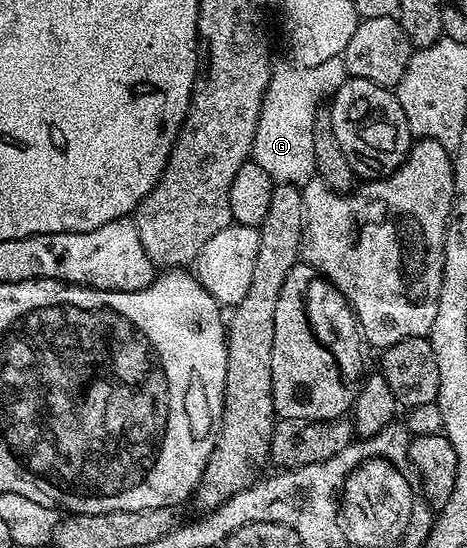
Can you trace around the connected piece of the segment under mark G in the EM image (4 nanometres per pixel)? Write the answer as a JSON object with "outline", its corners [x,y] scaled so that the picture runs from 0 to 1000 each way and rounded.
{"outline":[[[732,102],[702,108],[685,120],[608,117],[591,117],[582,124],[537,286],[559,305],[567,305],[582,330],[647,341],[677,321],[670,232],[679,203],[694,190],[692,177],[715,179],[719,166],[747,142]]]}

